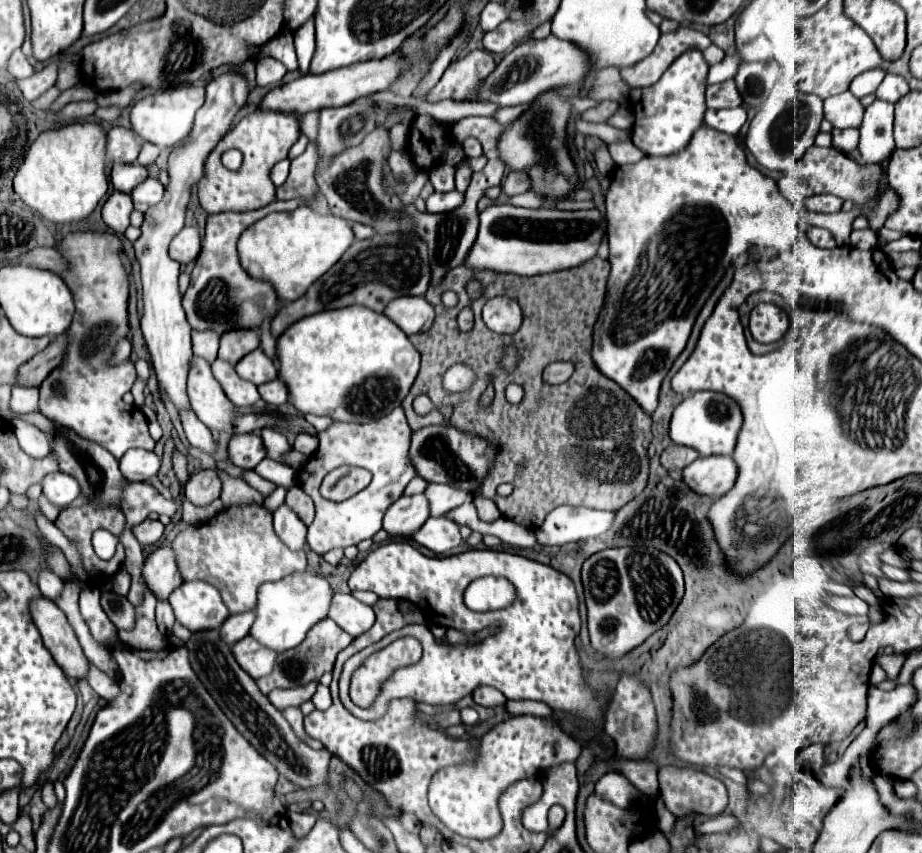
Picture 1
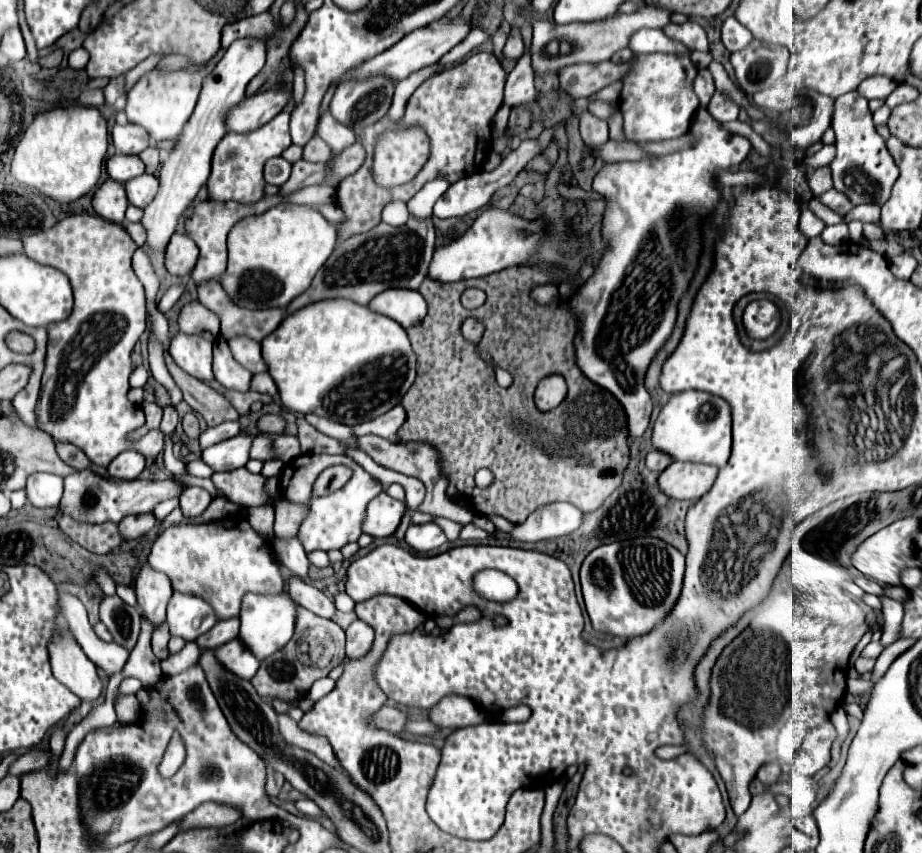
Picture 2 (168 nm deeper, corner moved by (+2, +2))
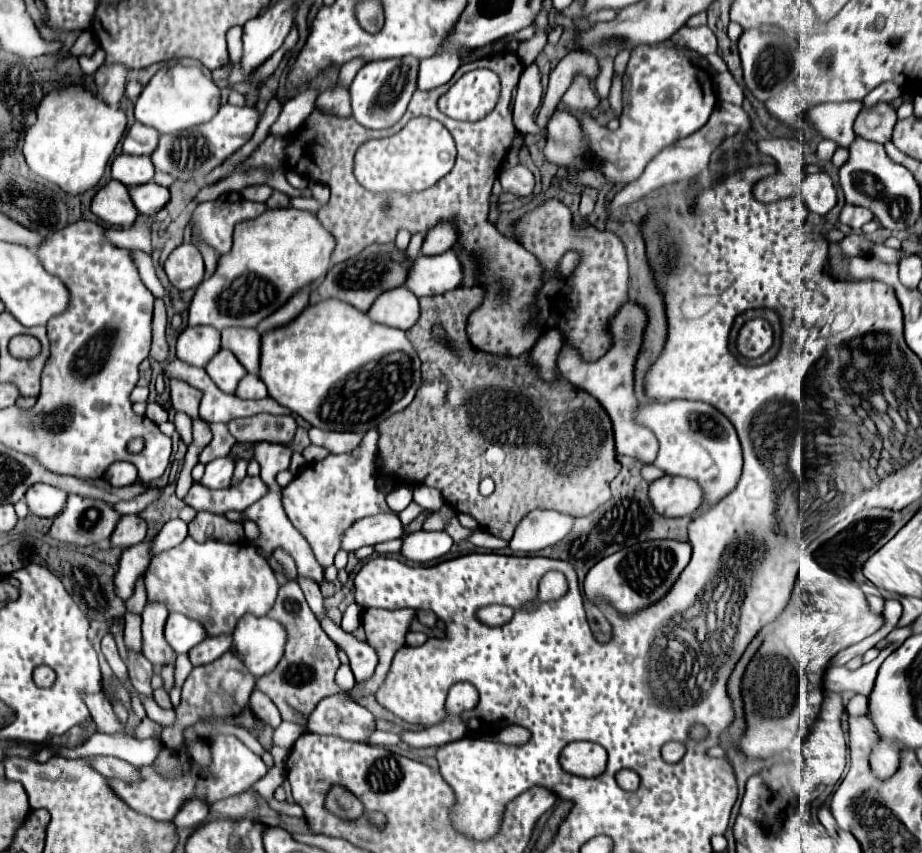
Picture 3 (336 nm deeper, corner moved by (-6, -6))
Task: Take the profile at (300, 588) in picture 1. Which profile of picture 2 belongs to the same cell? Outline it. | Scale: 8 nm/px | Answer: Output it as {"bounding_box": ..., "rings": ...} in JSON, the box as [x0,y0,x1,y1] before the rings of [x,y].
{"bounding_box":[238,590,300,660],"rings":[[[282,590],[278,594],[246,594],[242,600],[242,610],[240,610],[242,624],[240,624],[238,638],[258,660],[268,658],[276,650],[284,648],[294,636],[298,606],[300,604],[290,596],[288,590]]]}

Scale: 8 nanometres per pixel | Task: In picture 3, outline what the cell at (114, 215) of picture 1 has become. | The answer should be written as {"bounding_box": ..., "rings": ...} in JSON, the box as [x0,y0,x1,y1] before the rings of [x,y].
{"bounding_box":[90,180,138,228],"rings":[[[110,180],[96,192],[90,210],[106,224],[120,228],[130,228],[138,216],[138,210],[128,196],[128,188],[118,180]]]}

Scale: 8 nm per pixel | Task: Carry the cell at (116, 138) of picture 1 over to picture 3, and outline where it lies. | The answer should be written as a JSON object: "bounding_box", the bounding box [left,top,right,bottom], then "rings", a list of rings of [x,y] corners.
{"bounding_box":[122,122,158,156],"rings":[[[134,122],[128,132],[126,132],[126,138],[122,142],[124,146],[124,152],[126,154],[146,154],[150,156],[152,150],[158,146],[158,132],[150,126],[144,126],[140,122]]]}

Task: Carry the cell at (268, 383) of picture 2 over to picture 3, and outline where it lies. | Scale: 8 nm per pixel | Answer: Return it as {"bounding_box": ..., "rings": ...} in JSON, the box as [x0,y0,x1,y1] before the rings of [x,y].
{"bounding_box":[234,374,268,400],"rings":[[[246,374],[246,376],[238,382],[238,388],[236,388],[234,394],[236,394],[238,398],[254,398],[254,400],[258,400],[258,398],[266,398],[266,396],[268,396],[268,390],[266,390],[264,382],[262,382],[258,376]]]}

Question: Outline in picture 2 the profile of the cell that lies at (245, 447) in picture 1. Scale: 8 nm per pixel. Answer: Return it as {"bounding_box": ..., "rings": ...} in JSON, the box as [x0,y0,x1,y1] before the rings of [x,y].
{"bounding_box":[202,434,252,472],"rings":[[[238,434],[236,438],[228,438],[224,442],[206,448],[202,452],[202,460],[216,472],[236,470],[246,466],[246,462],[250,460],[250,446],[252,446],[252,436]]]}

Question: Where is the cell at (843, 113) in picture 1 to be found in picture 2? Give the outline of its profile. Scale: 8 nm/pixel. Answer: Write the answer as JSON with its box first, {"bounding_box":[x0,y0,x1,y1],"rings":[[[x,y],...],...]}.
{"bounding_box":[830,92,898,204],"rings":[[[848,92],[834,100],[834,122],[832,130],[836,132],[836,158],[830,164],[834,188],[850,198],[852,204],[876,202],[884,204],[890,196],[890,188],[898,178],[898,166],[890,158],[890,152],[872,124],[872,112],[868,100],[858,92]]]}

